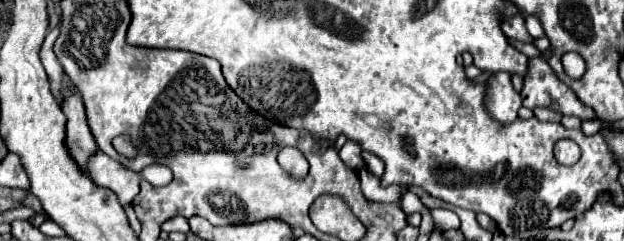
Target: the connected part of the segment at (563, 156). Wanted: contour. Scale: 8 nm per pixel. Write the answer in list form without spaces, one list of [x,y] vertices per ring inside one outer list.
[[[561,139],[555,143],[555,159],[561,165],[575,165],[581,155],[580,148],[573,139]]]

